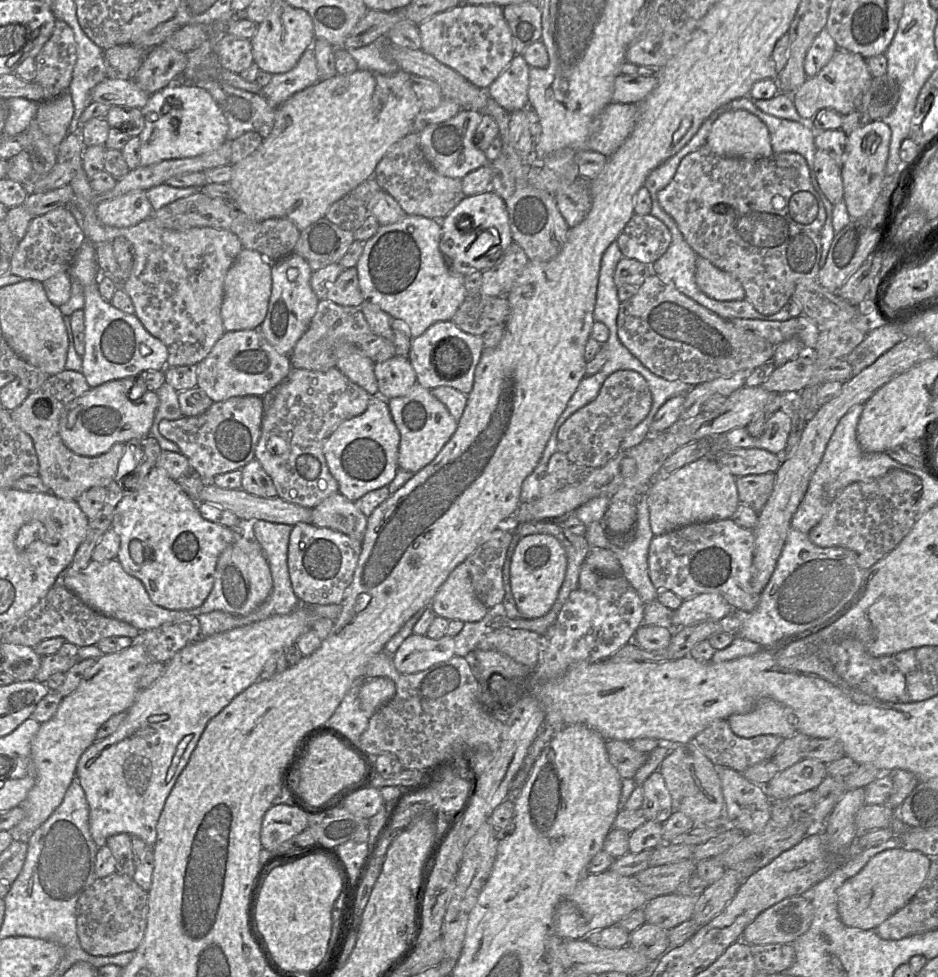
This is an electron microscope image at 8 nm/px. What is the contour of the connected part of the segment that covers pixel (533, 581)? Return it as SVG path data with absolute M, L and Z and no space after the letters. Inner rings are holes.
M532 534L521 538L512 555L510 583L522 619L540 618L550 611L564 581L566 569L566 553L557 538L548 534Z

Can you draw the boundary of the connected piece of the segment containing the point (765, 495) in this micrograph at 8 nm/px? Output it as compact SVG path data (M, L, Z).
M773 472L736 477L740 503L759 513L771 496L775 481Z

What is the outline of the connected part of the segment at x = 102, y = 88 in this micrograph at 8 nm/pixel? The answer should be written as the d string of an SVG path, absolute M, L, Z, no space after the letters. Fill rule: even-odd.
M105 78L91 90L93 102L138 109L146 105L149 96L132 79Z

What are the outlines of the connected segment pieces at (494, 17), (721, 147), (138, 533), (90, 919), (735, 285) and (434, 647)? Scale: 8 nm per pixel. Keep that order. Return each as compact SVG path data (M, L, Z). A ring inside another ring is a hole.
M462 4L418 24L421 50L487 91L509 66L516 53L511 29L498 5Z
M746 110L721 114L712 125L706 145L723 157L757 160L773 155L767 126Z
M156 465L145 478L129 478L133 481L131 493L124 496L117 504L111 528L120 537L120 548L116 559L124 571L138 578L144 585L151 601L170 610L188 610L201 606L207 599L215 581L216 565L221 553L241 536L240 528L229 528L204 519L198 503L191 499L165 470ZM137 539L145 548L145 560L132 560L129 551L131 540Z
M113 873L97 878L81 894L76 906L76 928L81 947L94 956L135 951L144 937L147 914L148 892L132 877Z
M700 256L696 260L696 283L705 295L718 301L746 298L745 290L737 278Z
M412 633L393 654L395 668L403 674L421 672L455 656L455 641L449 635L431 639Z

